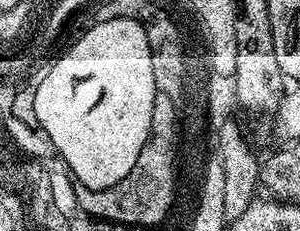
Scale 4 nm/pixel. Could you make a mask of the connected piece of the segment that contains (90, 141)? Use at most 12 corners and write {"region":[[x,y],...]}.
{"region":[[98,25],[38,93],[79,186],[136,165],[158,94],[144,25]]}

